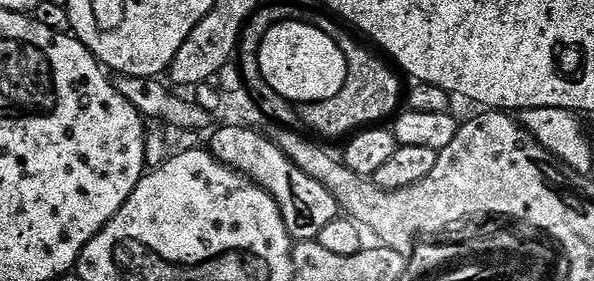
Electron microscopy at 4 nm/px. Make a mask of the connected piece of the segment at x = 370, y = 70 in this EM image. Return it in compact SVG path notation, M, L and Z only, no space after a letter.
M327 23L325 30L329 36L337 38L338 45L342 47L342 53L346 56L346 65L348 66L348 78L344 82L340 94L336 94L336 98L328 98L324 102L315 104L303 104L300 108L301 123L311 133L319 132L319 134L314 133L319 137L343 136L346 138L359 130L381 125L399 111L398 99L401 96L403 99L404 96L404 84L402 88L401 82L398 81L399 73L377 51L369 52L361 44L363 41L357 35L350 36L351 29L345 23L337 23Z

